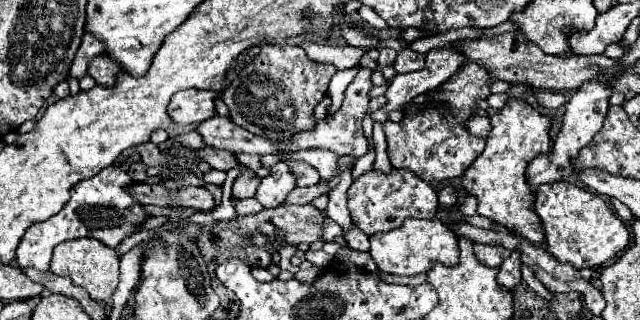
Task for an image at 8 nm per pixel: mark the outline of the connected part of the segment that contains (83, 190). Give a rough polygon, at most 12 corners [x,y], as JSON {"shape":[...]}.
{"shape":[[116,165],[74,185],[72,199],[30,225],[22,269],[48,271],[58,243],[116,247],[146,219]]}

